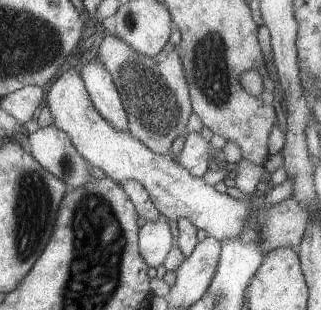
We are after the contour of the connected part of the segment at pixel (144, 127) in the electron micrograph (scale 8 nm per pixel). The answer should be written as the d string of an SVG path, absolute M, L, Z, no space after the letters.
M106 35L97 50L97 61L101 63L107 73L113 78L114 86L119 94L123 109L127 116L128 133L139 140L148 150L154 154L169 155L172 141L185 131L186 121L193 111L189 97L188 85L184 80L184 73L179 55L179 47L166 43L158 54L153 57L136 52L116 35Z

